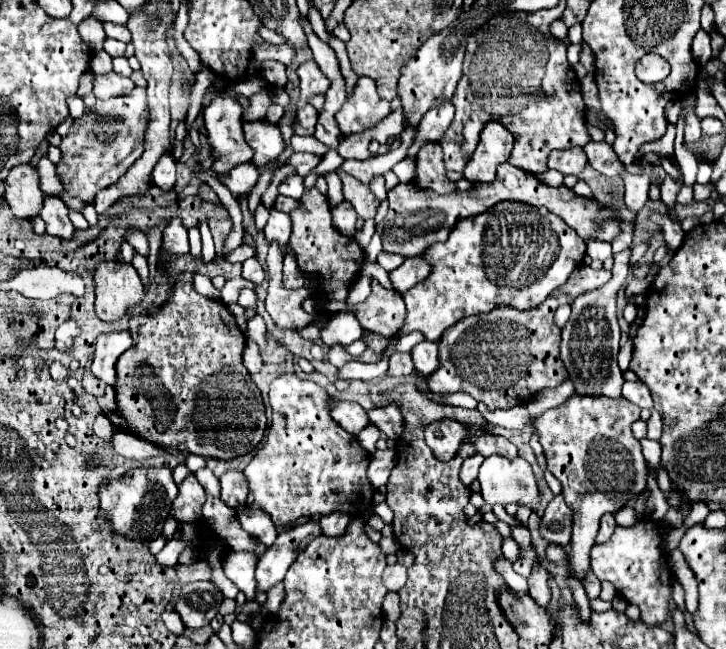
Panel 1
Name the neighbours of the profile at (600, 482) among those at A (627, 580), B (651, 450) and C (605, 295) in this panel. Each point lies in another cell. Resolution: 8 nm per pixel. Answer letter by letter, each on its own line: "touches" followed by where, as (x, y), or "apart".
A: touches (589, 556)
B: touches (642, 455)
C: touches (598, 394)

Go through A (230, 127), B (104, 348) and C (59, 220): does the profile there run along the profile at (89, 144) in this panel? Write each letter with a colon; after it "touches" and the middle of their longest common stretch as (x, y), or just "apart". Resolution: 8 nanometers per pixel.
A: apart
B: apart
C: touches (63, 202)

